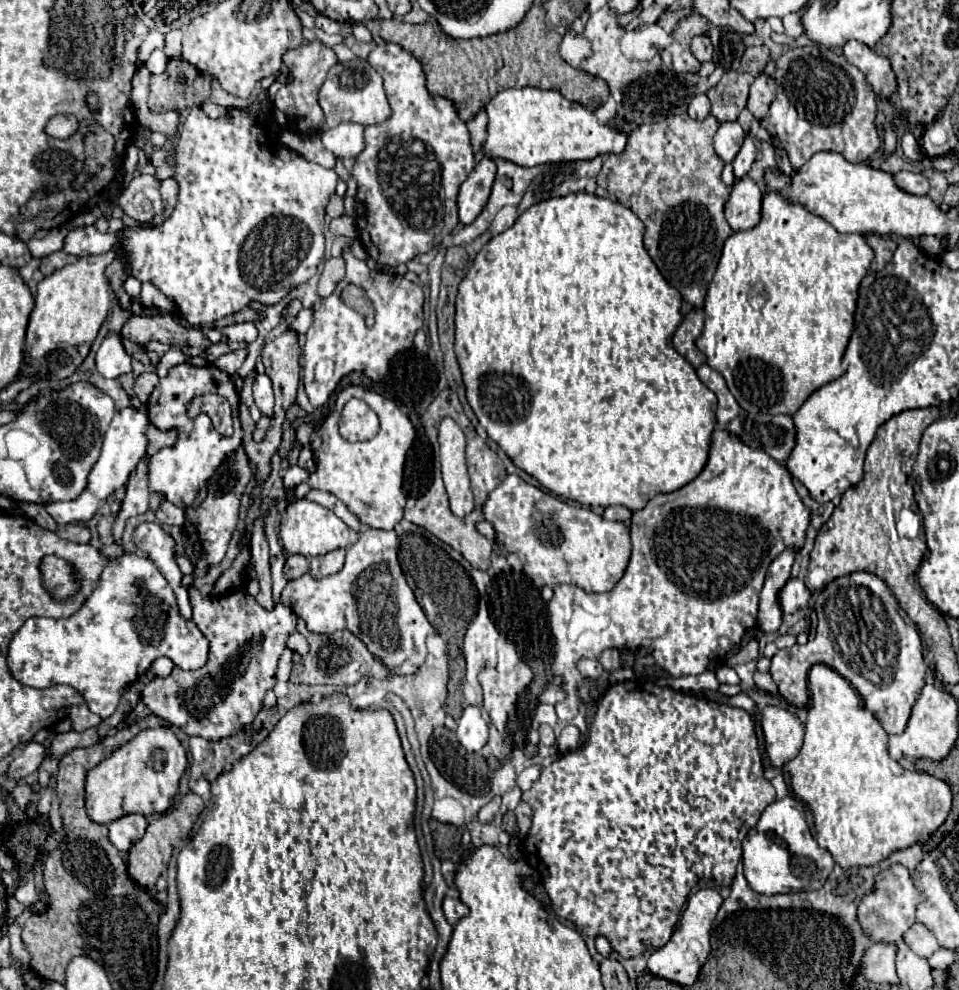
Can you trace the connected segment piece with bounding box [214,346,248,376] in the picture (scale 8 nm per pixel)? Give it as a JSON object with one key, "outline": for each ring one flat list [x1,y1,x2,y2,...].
{"outline":[[248,346,240,348,240,350,236,350,236,352,230,352,230,354,220,356,214,364,216,364,220,370,228,372,230,376,234,376,234,374,238,372,238,368,242,366,242,362,246,360,246,356,248,356]]}

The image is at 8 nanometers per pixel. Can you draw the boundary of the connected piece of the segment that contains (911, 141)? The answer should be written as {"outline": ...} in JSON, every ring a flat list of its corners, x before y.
{"outline":[[910,132,910,136,902,136,902,150,904,150,906,158,910,158,910,160,918,158,918,154,916,154,916,138,912,136,912,132]]}

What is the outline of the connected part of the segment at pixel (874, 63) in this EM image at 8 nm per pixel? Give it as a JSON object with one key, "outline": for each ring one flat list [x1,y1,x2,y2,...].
{"outline":[[850,40,844,44,844,56,850,64,854,64,864,76,866,80,872,84,874,92,878,96,890,96,896,90,896,76,890,68,890,62,884,56,874,54,868,46]]}

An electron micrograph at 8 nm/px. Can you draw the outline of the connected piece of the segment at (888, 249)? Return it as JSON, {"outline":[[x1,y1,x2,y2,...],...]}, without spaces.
{"outline":[[866,234,864,238,866,238,868,246,874,250,874,260,870,264,870,272,882,270,890,262,890,258,896,250,896,242,892,238,886,238,880,234]]}

